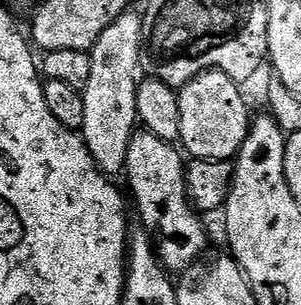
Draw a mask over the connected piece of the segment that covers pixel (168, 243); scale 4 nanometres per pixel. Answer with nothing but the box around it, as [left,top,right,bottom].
[127,131,208,273]

